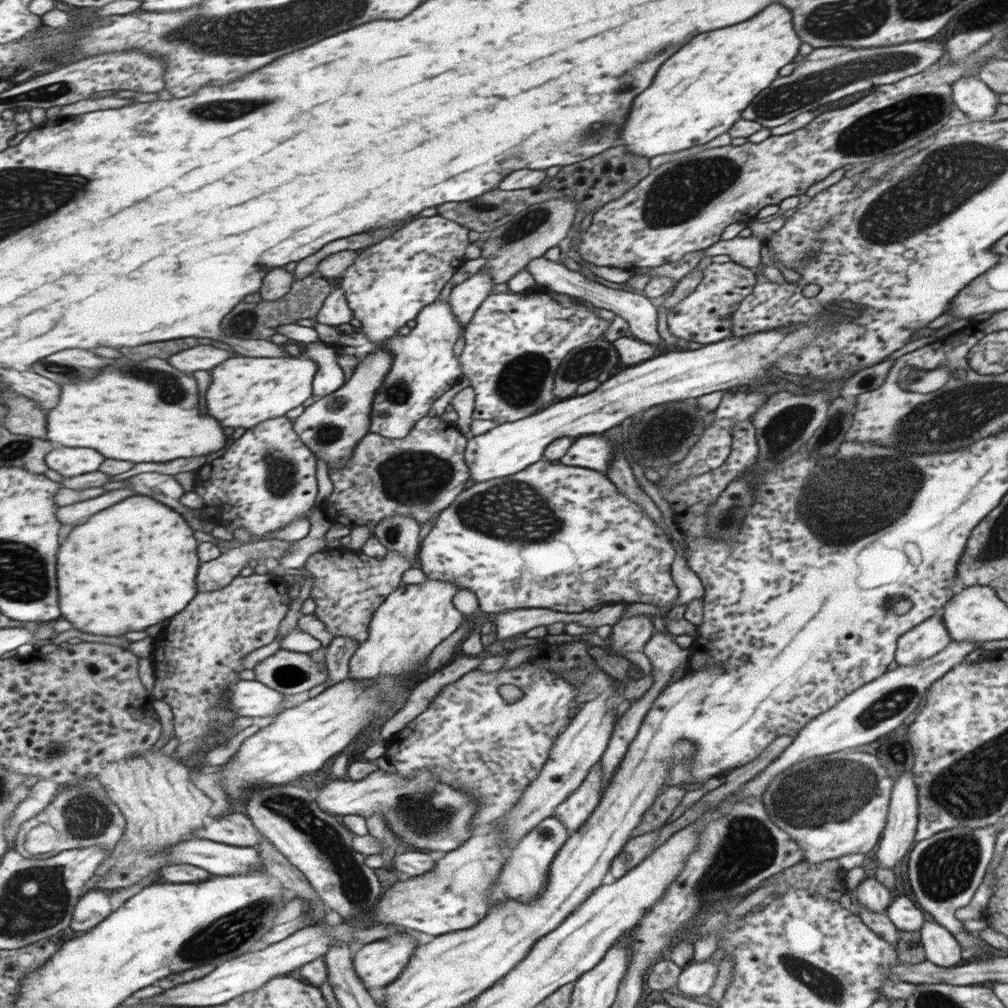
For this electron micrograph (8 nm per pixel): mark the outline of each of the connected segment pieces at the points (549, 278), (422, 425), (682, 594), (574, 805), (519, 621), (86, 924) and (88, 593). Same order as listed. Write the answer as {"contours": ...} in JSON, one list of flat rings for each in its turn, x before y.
{"contours":[[[543,257,531,259,526,264,525,271,531,275,532,280,535,280,536,286,559,294,578,297,597,309,614,312,617,316,621,316,623,320,627,321,628,330,635,339,663,348,663,342,661,342,656,331,657,309,655,309,655,306,651,304,647,297,631,293,630,291,605,287,584,277,579,272,571,272,564,265,557,263,557,261,549,261]],[[424,416,415,423,409,434,400,439,390,439,372,432,363,435,349,462,343,468,330,470,334,491,325,502,325,514,333,522,368,526,371,532,377,523,395,514,409,516,417,520,420,526,431,521,435,513,442,512,454,503,454,499,461,494,465,483,470,479,469,466,465,466,463,462,465,438,451,426,451,423,443,422,439,416]],[[671,539,675,547,675,559,670,567,671,576,673,576,674,584,678,587,678,596,674,600,672,606,683,604,687,605,691,600,703,598,704,586,697,578,697,575,688,569,683,558,682,548]],[[595,764,595,768,591,768,590,774,582,780,578,790,555,808,555,814,551,817,559,819,564,824,568,836,591,814,601,797,600,790,602,790,602,766]],[[519,608,494,615,493,630,496,632,497,642,505,638,513,638,521,632,525,633,535,626,547,626,555,622,565,624,565,618,567,618,565,612,535,608]],[[103,890,85,892,76,906,75,918,72,920,71,928,87,932,87,930,101,924,107,916,111,916,113,911,107,892,103,892]],[[131,496,91,516,67,536,58,553,63,618,91,634,123,636,131,630,147,630,186,611,199,592,198,572,203,563,197,554,199,546,189,522,173,508,149,496]]]}

